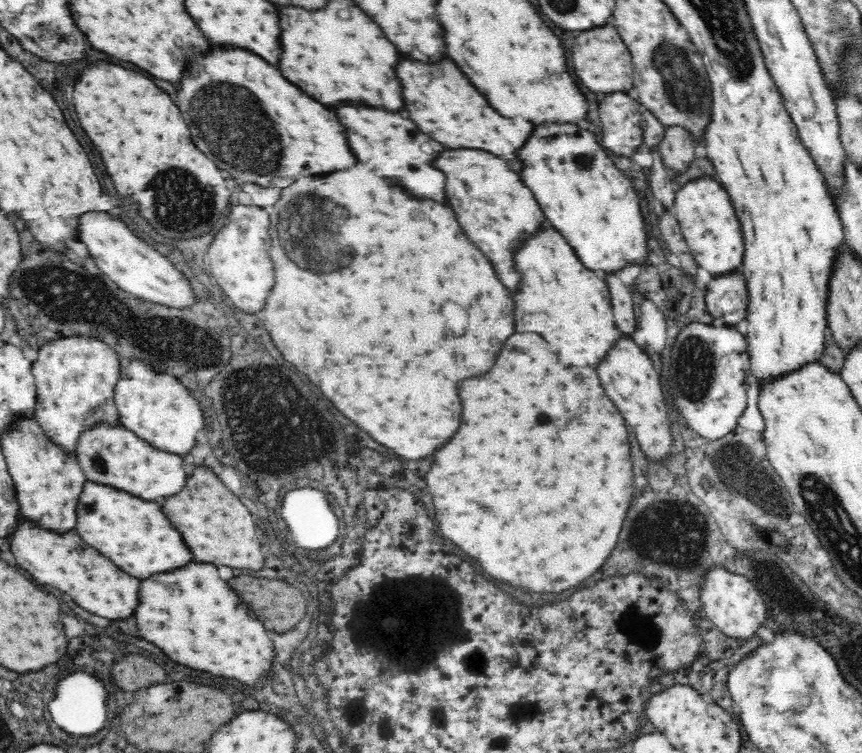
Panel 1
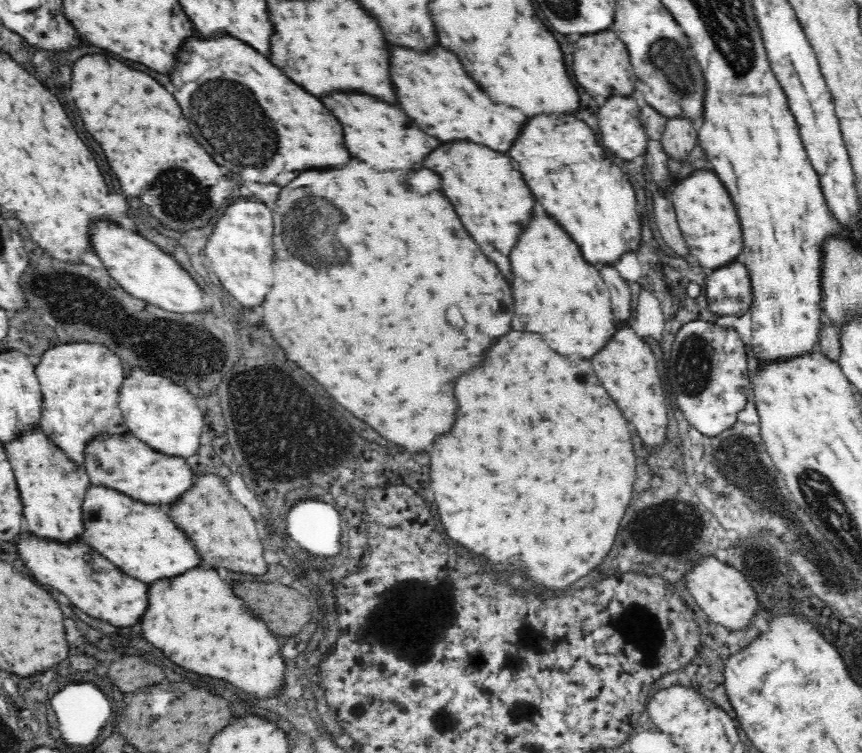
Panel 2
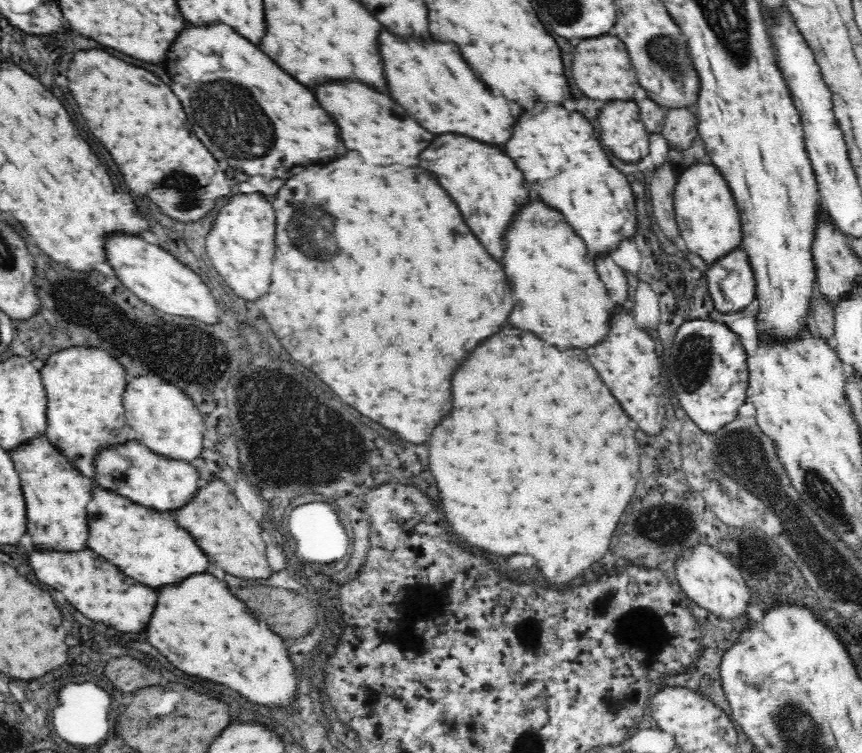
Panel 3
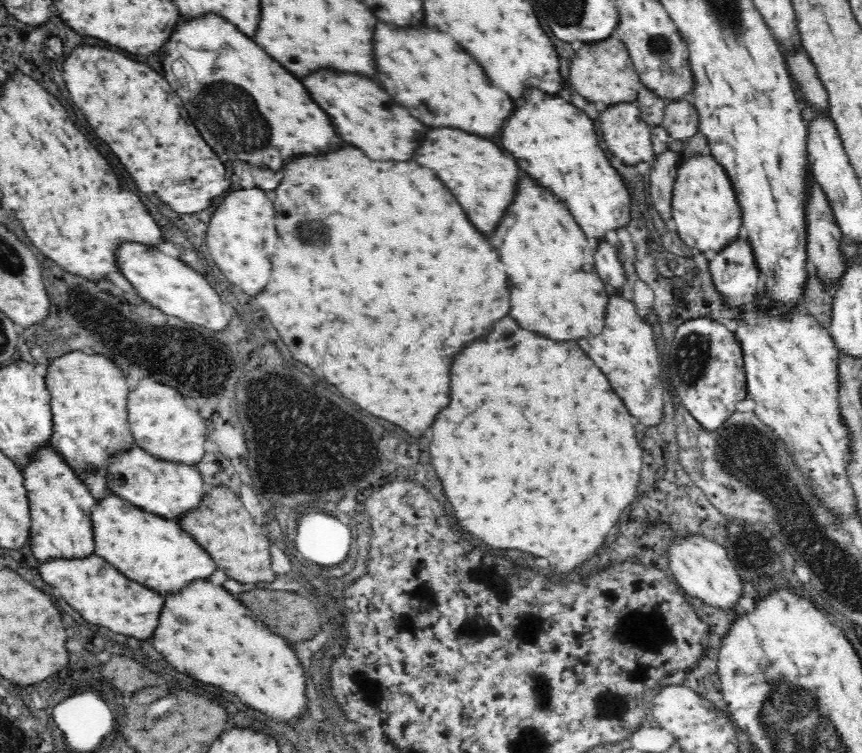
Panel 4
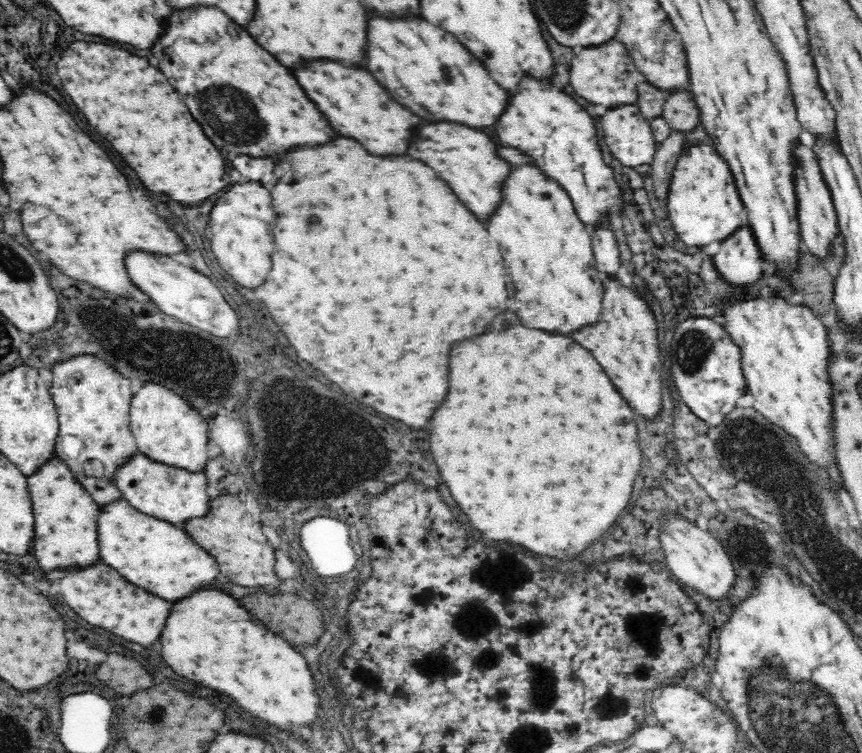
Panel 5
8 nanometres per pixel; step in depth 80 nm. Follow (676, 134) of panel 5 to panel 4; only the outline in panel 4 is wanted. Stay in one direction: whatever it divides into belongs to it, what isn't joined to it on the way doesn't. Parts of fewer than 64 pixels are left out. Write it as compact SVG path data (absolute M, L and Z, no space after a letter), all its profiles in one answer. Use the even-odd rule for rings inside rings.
M664 150L654 158L650 170L650 196L654 208L665 223L670 224L673 182L680 162L674 150Z

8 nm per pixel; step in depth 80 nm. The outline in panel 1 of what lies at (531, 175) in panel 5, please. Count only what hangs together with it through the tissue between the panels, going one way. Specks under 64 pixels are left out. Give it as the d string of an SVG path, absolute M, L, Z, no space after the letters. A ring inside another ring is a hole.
M548 221L527 236L514 254L514 264L522 278L514 296L516 332L542 334L550 342L550 350L570 366L594 366L618 340L606 281L600 272L582 263L566 237Z

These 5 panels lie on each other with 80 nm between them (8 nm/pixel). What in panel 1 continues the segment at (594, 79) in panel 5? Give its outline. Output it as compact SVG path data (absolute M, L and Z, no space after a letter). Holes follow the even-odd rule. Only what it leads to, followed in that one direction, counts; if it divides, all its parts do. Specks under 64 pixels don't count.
M604 26L602 30L590 30L580 34L574 40L572 48L572 64L578 80L588 86L588 90L596 94L612 94L612 92L628 92L632 90L632 74L634 68L630 64L630 52L620 40L618 32L612 26Z

